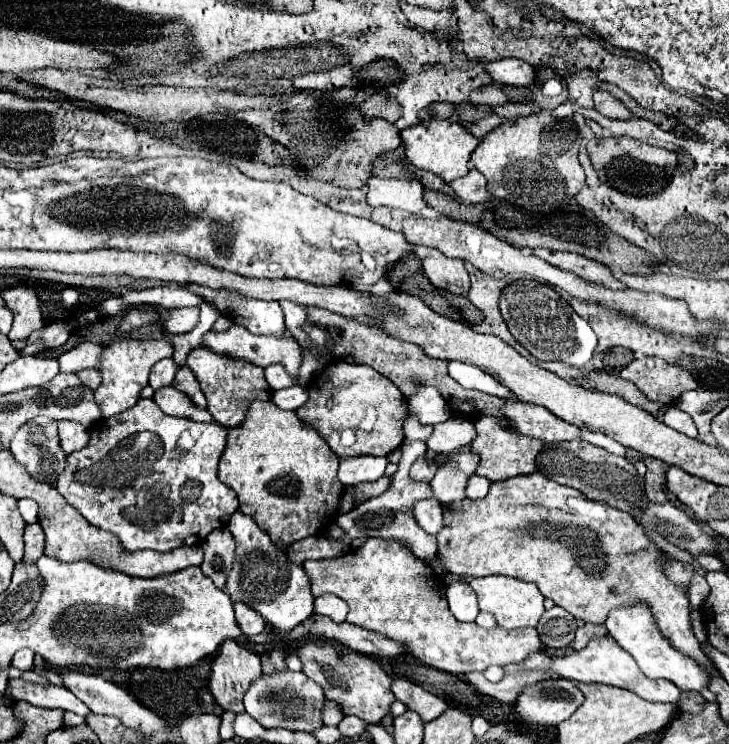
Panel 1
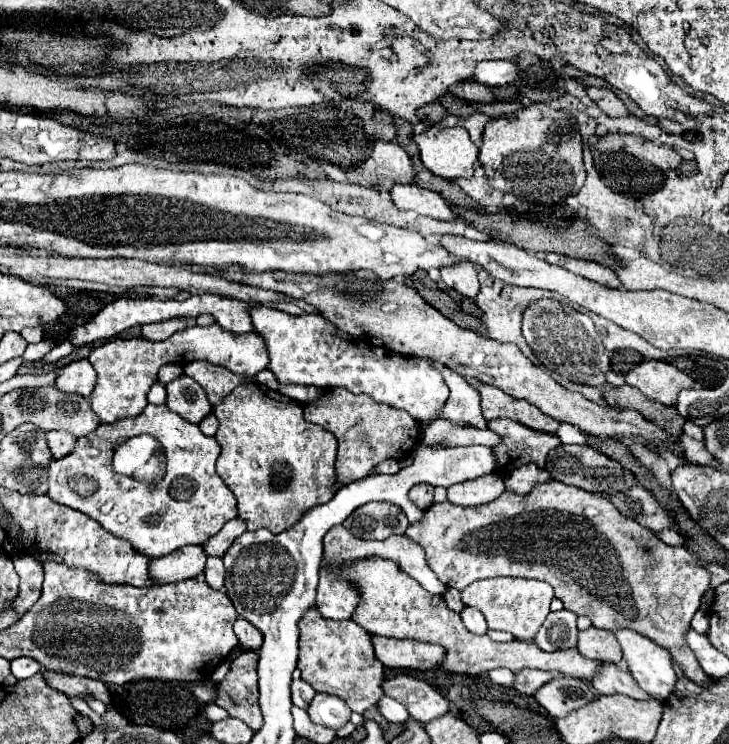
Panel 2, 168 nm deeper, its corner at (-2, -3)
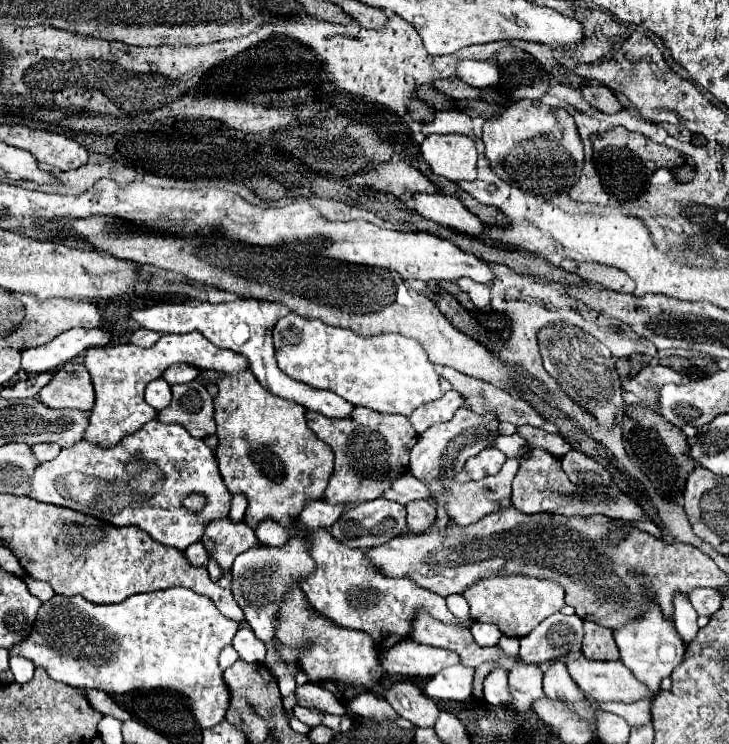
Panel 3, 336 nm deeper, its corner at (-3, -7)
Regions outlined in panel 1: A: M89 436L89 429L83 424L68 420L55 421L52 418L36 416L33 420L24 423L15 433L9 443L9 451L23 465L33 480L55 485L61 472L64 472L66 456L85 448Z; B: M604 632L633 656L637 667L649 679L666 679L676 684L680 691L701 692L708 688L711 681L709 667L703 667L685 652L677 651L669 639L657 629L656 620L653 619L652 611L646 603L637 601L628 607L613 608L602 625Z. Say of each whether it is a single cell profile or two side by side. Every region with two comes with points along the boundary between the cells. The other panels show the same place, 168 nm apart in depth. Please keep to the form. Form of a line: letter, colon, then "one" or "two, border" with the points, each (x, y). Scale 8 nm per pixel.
A: two, border (58, 421), (56, 431), (59, 437), (59, 446), (66, 455)
B: one

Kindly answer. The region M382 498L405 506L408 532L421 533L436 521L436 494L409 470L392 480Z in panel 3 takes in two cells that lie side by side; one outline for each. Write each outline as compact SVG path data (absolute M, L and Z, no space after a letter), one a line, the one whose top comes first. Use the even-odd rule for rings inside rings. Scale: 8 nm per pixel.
M409 470L397 475L392 480L391 487L384 491L382 498L395 501L403 506L417 499L428 499L431 502L436 502L434 491L430 491L429 487L420 482L420 479L412 475Z
M417 499L406 503L406 528L411 533L421 533L436 521L436 502Z

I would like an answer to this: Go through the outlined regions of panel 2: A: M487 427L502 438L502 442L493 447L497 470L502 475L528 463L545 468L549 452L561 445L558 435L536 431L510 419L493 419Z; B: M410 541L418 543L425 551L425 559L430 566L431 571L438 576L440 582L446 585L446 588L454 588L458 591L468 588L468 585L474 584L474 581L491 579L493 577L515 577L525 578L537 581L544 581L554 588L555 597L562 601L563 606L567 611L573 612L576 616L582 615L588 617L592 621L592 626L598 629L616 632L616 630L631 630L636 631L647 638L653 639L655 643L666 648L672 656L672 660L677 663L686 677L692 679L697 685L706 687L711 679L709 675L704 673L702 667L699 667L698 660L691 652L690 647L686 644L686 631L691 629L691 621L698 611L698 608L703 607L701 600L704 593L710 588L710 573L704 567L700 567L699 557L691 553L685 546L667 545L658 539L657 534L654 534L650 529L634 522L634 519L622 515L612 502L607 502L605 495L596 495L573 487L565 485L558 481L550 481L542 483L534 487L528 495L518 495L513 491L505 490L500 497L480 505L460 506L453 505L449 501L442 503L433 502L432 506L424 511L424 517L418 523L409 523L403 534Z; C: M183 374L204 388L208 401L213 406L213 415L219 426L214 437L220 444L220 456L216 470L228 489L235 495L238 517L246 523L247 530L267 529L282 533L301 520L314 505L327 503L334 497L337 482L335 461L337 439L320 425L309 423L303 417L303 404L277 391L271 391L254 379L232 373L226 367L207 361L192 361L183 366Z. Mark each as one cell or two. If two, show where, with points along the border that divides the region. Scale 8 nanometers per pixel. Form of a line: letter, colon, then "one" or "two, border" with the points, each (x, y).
A: one
B: one
C: two, border (252, 379), (238, 384), (213, 406)

